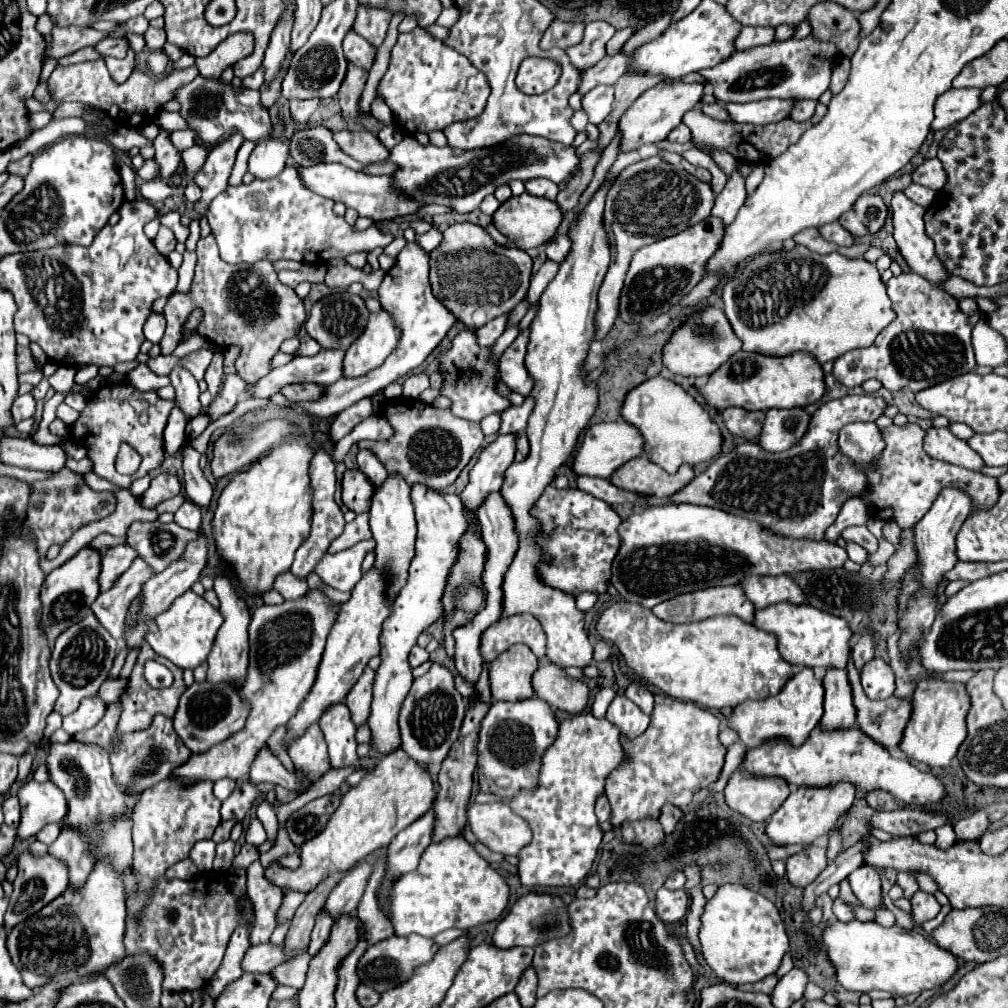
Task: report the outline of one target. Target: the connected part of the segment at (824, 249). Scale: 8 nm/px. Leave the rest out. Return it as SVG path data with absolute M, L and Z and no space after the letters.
M812 228L812 230L802 230L800 234L794 236L794 242L796 242L796 244L804 244L804 246L808 246L812 252L818 252L818 254L830 254L830 252L838 250L836 244L830 244L830 242L826 242L824 238L820 238L820 232L818 232L816 228Z

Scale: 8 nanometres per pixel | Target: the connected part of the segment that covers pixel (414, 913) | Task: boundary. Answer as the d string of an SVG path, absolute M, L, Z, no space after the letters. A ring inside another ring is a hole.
M462 836L446 838L440 844L430 844L426 852L420 858L420 864L414 872L398 878L390 892L390 912L388 918L394 924L394 930L398 936L410 936L420 934L426 938L434 938L436 934L448 930L448 928L460 928L470 930L474 926L494 922L508 906L510 900L510 886L476 850L472 844L468 844Z

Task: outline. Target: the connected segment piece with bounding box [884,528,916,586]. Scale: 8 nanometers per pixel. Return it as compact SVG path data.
M912 528L902 532L902 544L900 550L894 552L894 556L888 560L888 572L884 574L886 586L894 586L896 580L910 570L912 562L916 562L916 552L912 546Z

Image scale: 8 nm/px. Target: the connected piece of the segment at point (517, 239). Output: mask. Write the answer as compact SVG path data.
M524 192L522 196L512 196L508 198L494 214L492 214L492 222L498 228L498 232L502 232L514 246L522 248L522 250L530 250L536 246L546 244L558 230L560 222L562 222L562 212L556 206L556 202L546 200L546 198L536 198L528 192Z

